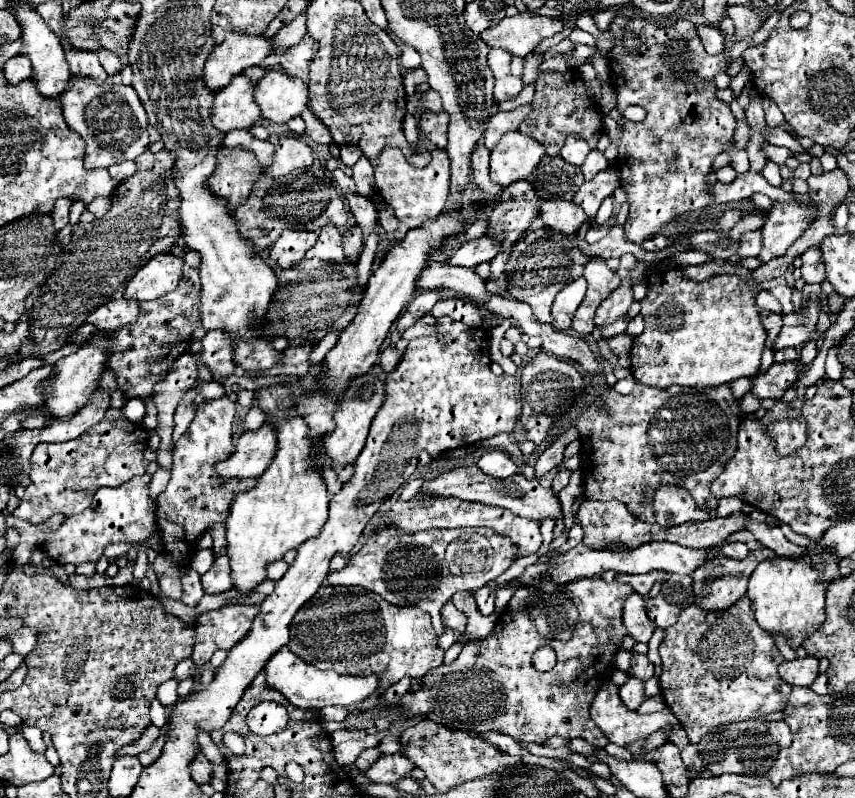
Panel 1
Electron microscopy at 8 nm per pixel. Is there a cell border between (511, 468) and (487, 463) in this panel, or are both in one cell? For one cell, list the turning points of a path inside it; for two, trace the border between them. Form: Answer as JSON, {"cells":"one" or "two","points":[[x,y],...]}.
{"cells":"one","points":[[499,469]]}

